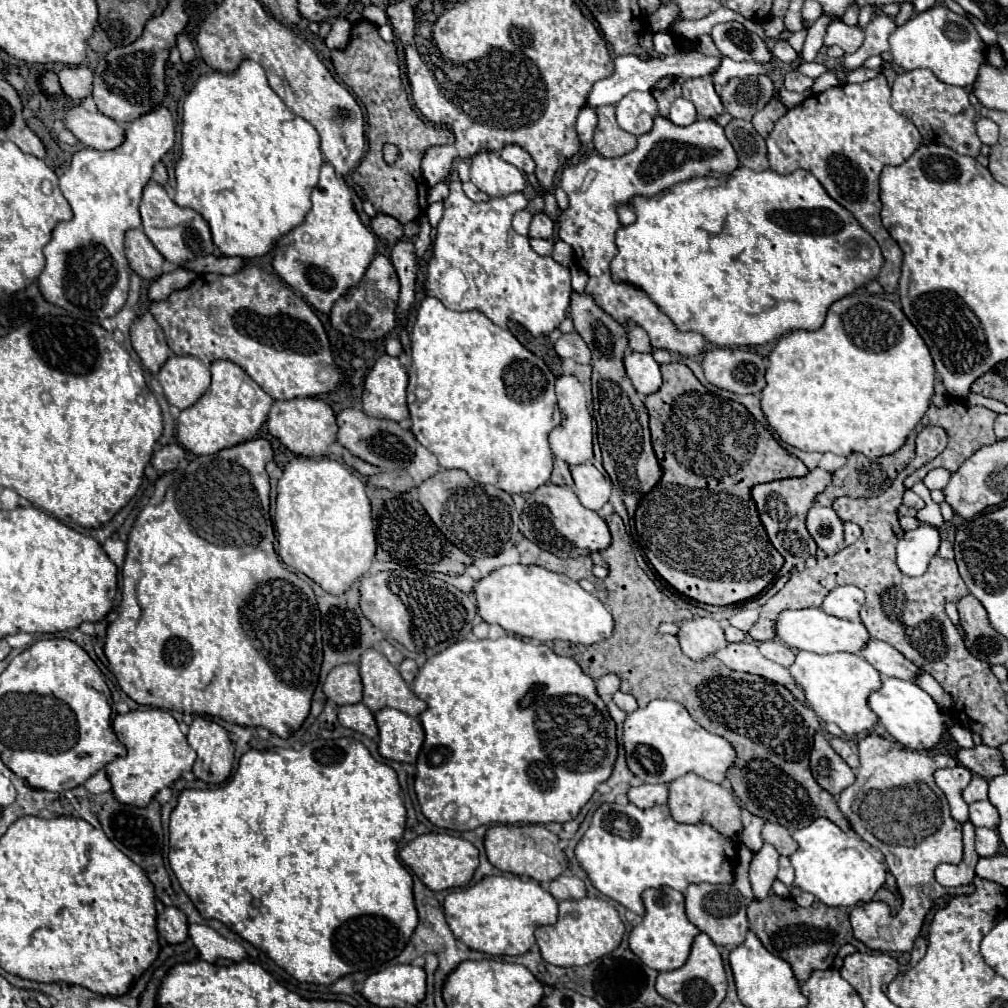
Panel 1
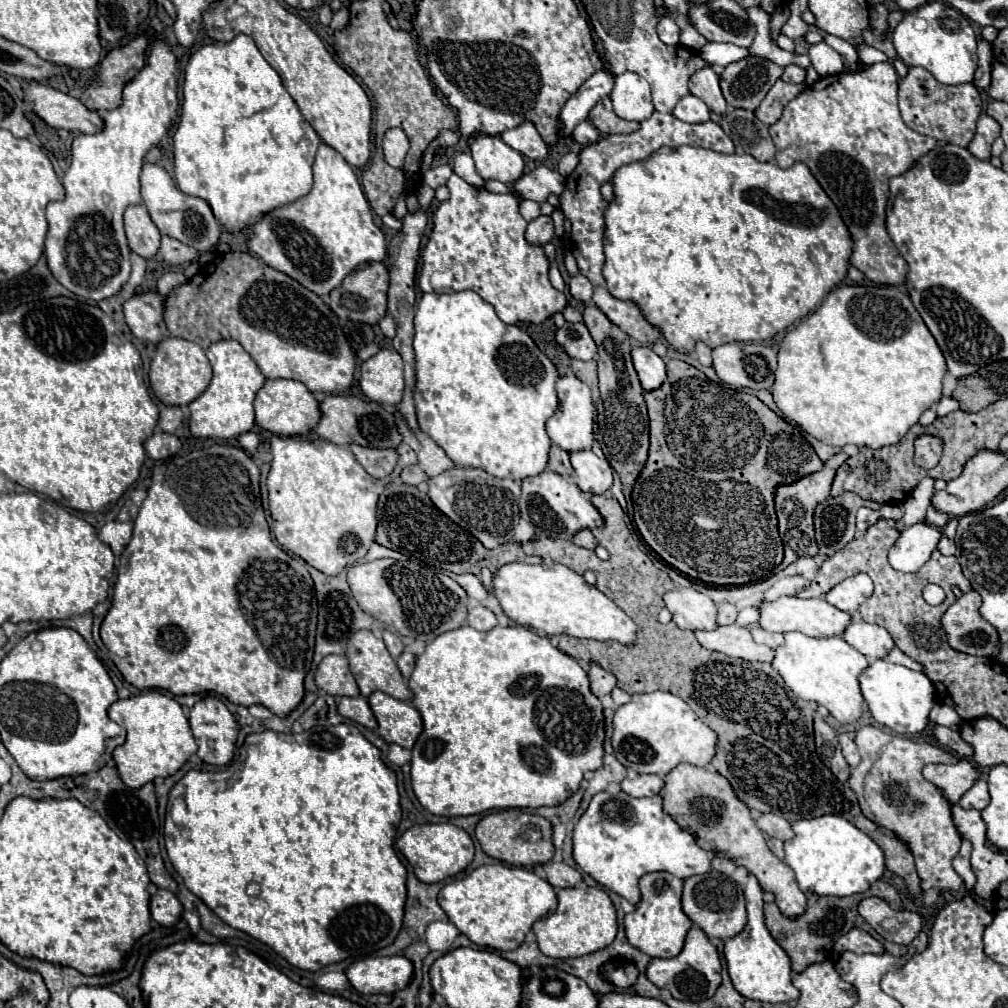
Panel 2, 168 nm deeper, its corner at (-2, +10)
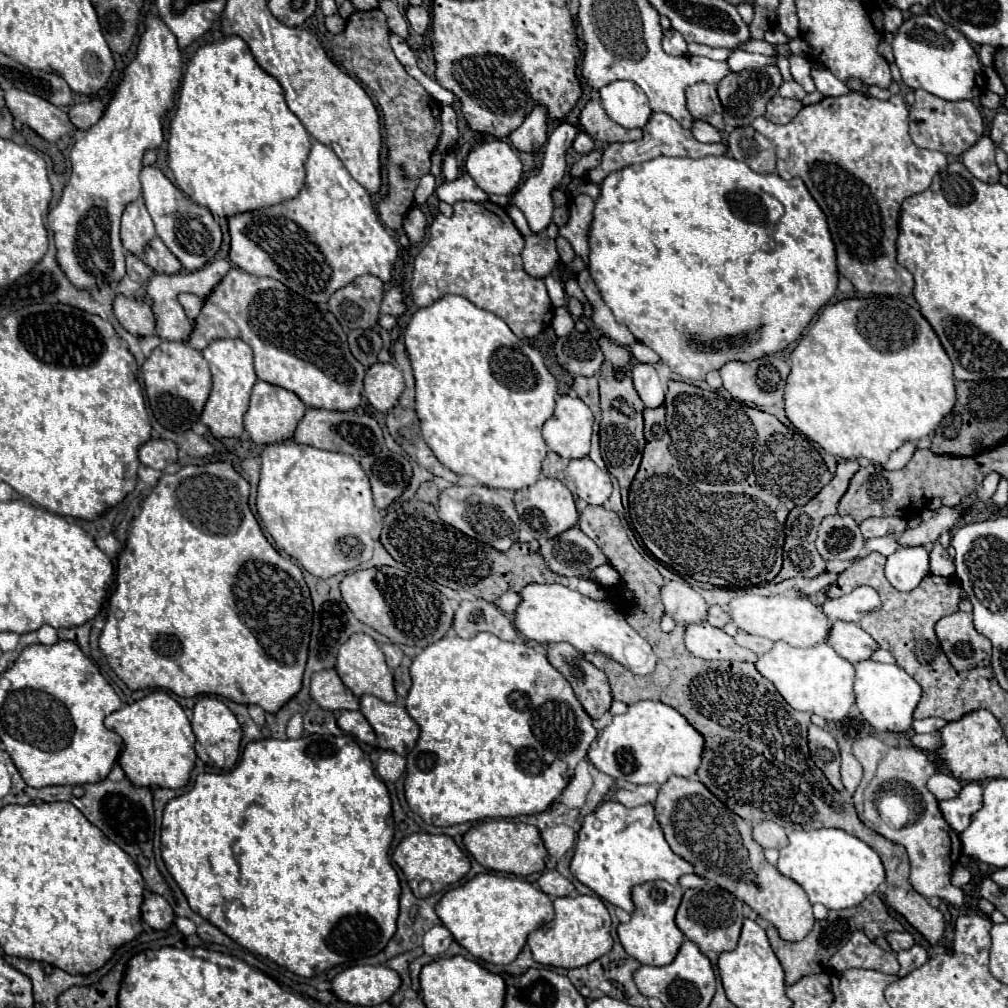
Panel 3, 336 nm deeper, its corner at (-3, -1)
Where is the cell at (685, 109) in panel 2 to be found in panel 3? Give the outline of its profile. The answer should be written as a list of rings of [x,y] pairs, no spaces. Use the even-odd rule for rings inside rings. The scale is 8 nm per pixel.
[[[695,121],[691,133],[693,133],[693,137],[695,137],[697,141],[701,141],[701,143],[721,143],[721,141],[723,141],[721,133],[719,133],[713,125],[709,125],[709,123],[705,123],[705,121]]]

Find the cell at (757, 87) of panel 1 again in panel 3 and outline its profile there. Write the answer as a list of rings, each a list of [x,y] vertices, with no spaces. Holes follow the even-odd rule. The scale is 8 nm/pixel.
[[[775,65],[773,67],[763,67],[763,69],[749,69],[749,71],[741,71],[741,73],[729,73],[717,85],[717,93],[719,93],[719,99],[723,103],[725,123],[731,125],[731,127],[751,125],[751,121],[755,117],[765,113],[765,105],[777,93],[781,83],[783,83],[783,79],[781,79],[781,73]]]

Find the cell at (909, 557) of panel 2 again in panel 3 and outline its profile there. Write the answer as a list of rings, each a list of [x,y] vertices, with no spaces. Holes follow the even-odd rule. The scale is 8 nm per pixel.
[[[903,547],[887,557],[885,577],[897,591],[913,591],[929,573],[929,551],[925,547]]]

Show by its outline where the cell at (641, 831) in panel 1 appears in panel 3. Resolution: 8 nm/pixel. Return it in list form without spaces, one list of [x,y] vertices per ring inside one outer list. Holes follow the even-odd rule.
[[[605,801],[583,819],[571,859],[571,873],[577,881],[593,889],[603,901],[633,913],[633,885],[655,879],[665,879],[667,883],[677,885],[677,879],[685,873],[693,873],[693,867],[689,867],[689,863],[675,855],[667,845],[653,815],[653,805],[629,809],[617,801]]]

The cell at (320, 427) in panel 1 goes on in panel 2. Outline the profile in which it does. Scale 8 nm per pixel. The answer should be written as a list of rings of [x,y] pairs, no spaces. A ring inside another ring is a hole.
[[[266,380],[266,384],[256,394],[254,410],[256,410],[256,422],[264,430],[270,430],[280,436],[300,436],[300,438],[312,432],[322,416],[320,402],[304,384],[296,380]]]

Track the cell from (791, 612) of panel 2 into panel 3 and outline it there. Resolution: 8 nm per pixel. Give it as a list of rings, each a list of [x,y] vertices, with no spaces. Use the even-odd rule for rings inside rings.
[[[766,584],[747,587],[743,597],[729,601],[727,611],[731,615],[731,621],[751,635],[761,635],[771,641],[785,641],[793,647],[813,647],[817,643],[823,643],[825,635],[829,633],[829,619],[825,617],[825,613],[819,607],[811,605],[807,597],[793,595],[793,590],[773,594],[767,590]]]

